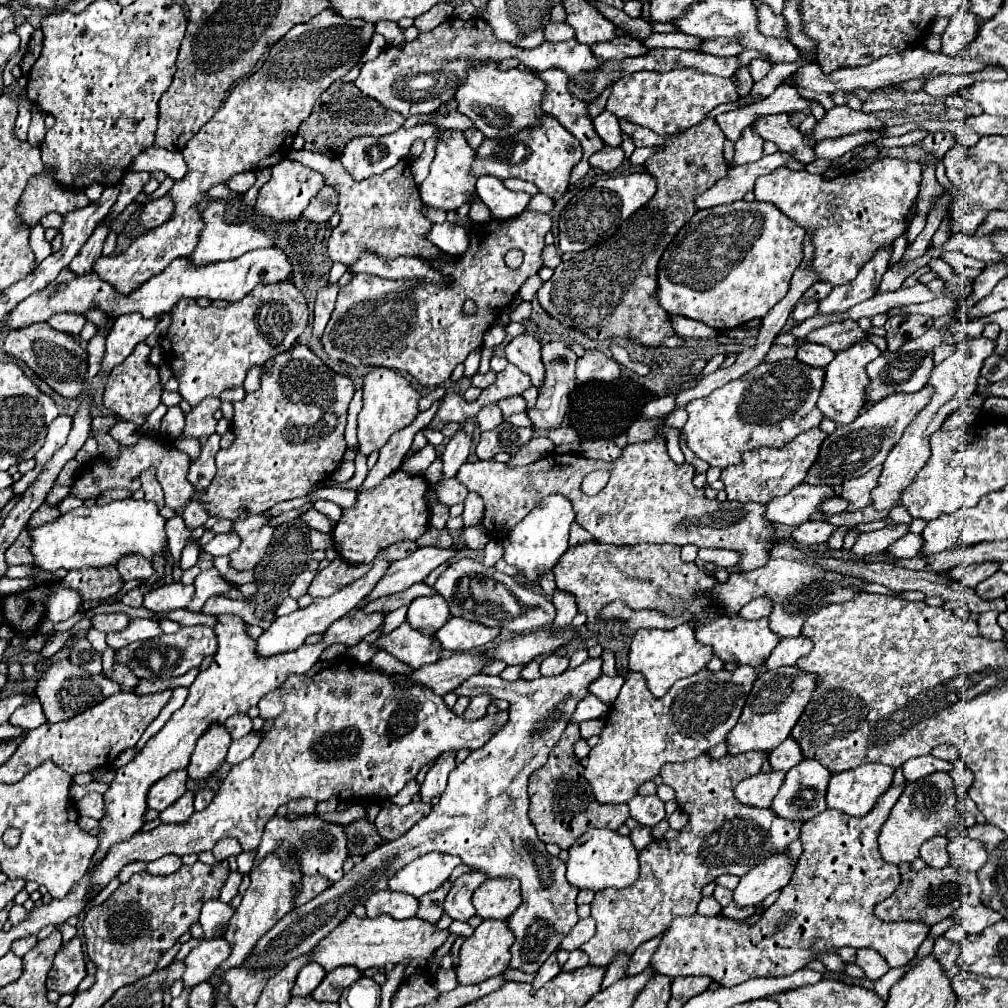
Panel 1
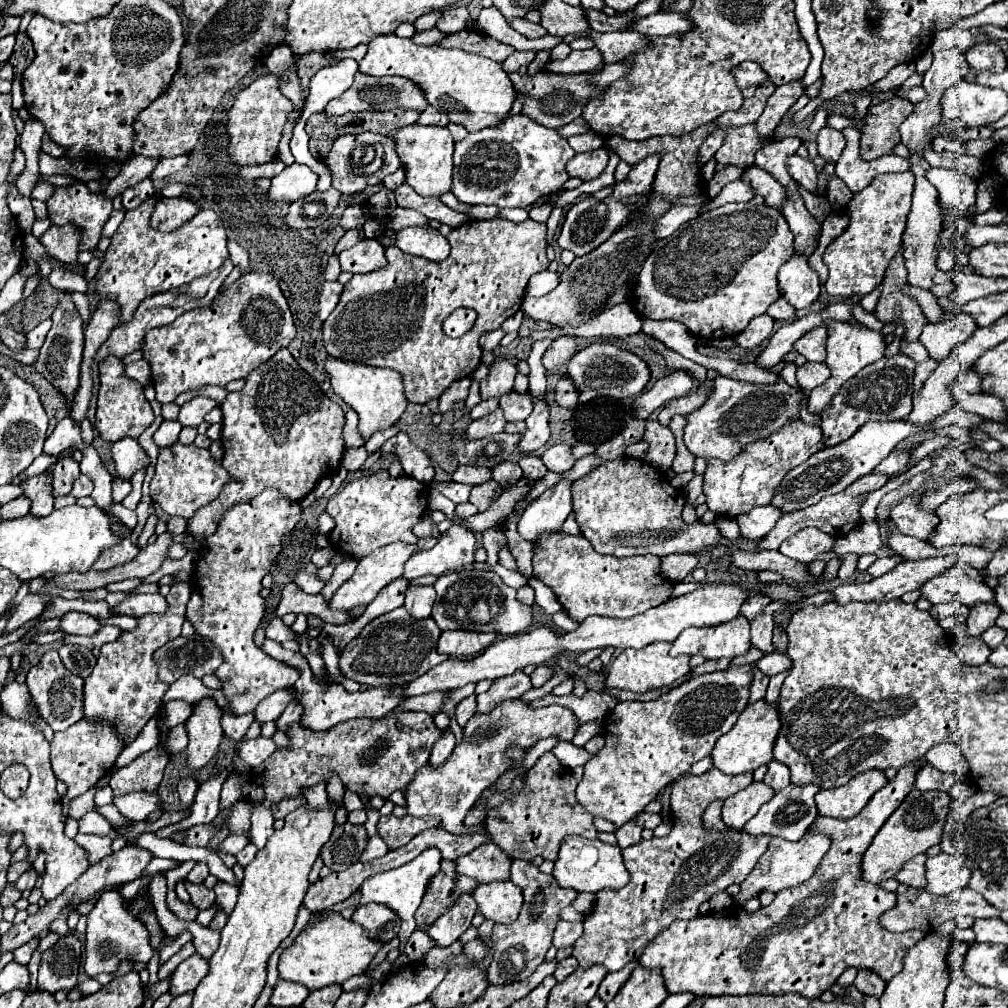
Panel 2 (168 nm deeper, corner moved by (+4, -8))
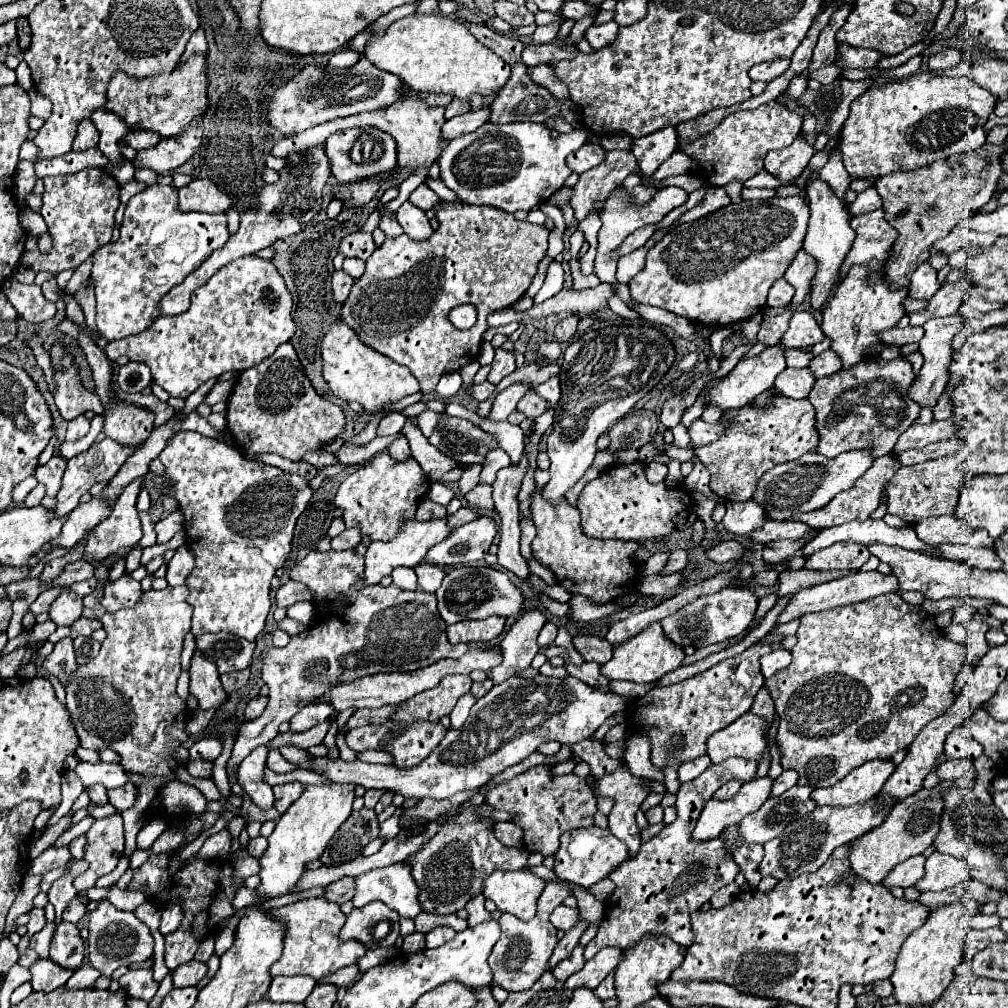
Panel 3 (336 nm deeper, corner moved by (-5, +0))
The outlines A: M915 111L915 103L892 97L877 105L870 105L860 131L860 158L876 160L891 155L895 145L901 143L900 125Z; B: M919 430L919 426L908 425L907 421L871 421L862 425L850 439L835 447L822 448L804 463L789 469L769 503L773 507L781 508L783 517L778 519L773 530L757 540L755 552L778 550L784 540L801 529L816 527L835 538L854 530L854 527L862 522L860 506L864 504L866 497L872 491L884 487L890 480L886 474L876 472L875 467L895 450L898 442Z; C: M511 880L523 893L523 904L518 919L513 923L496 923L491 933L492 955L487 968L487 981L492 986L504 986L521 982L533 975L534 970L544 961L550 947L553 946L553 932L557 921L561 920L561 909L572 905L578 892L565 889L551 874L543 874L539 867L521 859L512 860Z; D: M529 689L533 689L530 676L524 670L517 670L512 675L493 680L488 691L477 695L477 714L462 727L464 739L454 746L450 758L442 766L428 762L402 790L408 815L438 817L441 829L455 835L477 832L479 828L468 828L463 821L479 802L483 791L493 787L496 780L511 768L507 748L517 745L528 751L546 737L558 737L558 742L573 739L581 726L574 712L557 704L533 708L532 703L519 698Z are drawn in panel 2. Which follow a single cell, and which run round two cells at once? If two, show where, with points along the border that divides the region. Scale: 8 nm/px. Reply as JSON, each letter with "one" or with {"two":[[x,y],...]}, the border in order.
{"A":"one","B":{"two":[[875,470],[856,478],[843,490],[825,495],[815,504],[783,514]]},"C":"one","D":{"two":[[518,698],[507,698],[491,710],[477,714]]}}

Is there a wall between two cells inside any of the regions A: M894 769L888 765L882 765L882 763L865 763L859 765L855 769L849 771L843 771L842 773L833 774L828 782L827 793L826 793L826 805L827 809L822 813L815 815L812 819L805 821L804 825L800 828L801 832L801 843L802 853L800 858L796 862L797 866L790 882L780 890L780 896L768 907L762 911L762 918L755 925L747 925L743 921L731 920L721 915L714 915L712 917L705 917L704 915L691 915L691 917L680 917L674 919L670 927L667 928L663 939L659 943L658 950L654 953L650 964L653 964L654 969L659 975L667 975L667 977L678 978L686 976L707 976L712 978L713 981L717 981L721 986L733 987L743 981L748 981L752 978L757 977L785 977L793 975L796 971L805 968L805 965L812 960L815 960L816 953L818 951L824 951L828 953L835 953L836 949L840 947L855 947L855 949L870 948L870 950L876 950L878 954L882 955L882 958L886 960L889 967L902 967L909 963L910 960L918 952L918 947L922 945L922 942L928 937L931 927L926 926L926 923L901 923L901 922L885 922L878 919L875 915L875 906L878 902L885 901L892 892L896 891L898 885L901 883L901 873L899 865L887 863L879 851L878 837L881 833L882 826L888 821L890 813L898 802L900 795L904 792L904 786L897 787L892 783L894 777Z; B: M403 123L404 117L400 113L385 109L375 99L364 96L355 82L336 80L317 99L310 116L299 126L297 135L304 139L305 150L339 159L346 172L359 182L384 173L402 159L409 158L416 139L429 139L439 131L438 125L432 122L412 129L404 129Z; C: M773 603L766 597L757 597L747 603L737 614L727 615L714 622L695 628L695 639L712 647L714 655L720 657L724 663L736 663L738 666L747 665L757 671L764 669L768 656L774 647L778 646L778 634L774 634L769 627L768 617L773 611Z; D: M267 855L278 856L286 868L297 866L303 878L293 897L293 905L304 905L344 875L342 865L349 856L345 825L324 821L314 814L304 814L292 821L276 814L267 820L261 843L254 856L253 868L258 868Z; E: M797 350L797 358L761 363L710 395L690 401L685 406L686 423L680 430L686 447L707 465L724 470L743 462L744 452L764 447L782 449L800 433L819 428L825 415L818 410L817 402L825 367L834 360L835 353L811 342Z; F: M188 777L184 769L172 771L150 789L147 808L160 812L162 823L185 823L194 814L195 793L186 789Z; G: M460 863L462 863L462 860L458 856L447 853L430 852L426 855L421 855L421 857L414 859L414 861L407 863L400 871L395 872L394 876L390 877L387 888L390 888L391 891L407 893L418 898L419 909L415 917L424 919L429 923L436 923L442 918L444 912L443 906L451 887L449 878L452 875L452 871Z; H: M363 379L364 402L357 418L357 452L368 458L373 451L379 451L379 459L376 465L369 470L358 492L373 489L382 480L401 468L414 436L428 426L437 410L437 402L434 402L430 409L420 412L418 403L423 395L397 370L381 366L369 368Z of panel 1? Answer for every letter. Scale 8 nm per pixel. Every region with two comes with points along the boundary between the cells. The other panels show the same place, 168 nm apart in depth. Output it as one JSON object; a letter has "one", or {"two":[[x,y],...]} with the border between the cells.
{"A":{"two":[[892,783],[880,796],[872,809],[862,816],[854,816],[842,810],[827,808]]},"B":{"two":[[402,128],[397,128],[381,136],[363,135],[352,138],[342,148],[339,158]]},"C":{"two":[[736,614],[749,619],[761,618],[763,616],[767,618]]},"D":{"two":[[303,876],[319,874],[330,884]]},"E":{"two":[[797,357],[807,365],[824,368]]},"F":{"two":[[188,790],[174,802],[160,812]]},"G":{"two":[[448,882],[443,882],[436,889],[422,894],[418,898]]},"H":{"two":[[420,412],[407,426],[398,430],[379,450]]}}

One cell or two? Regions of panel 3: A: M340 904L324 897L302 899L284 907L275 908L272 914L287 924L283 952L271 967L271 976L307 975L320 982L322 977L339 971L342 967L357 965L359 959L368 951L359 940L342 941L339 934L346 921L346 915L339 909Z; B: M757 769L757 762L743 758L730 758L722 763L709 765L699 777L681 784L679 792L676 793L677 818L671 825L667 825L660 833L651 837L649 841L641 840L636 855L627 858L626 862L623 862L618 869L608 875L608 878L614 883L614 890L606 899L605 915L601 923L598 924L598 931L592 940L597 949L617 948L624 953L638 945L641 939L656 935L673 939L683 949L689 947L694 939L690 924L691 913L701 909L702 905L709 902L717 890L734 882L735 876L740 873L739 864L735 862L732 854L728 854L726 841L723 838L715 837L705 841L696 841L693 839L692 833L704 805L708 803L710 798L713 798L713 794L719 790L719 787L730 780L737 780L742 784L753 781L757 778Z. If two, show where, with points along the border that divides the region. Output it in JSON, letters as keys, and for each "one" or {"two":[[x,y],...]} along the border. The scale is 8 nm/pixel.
{"A":"one","B":"one"}

